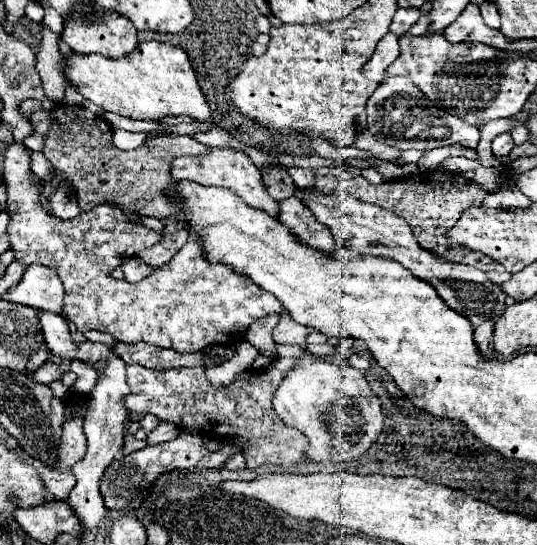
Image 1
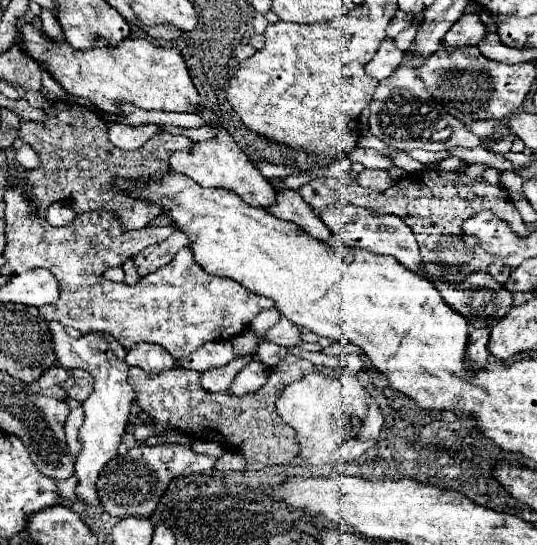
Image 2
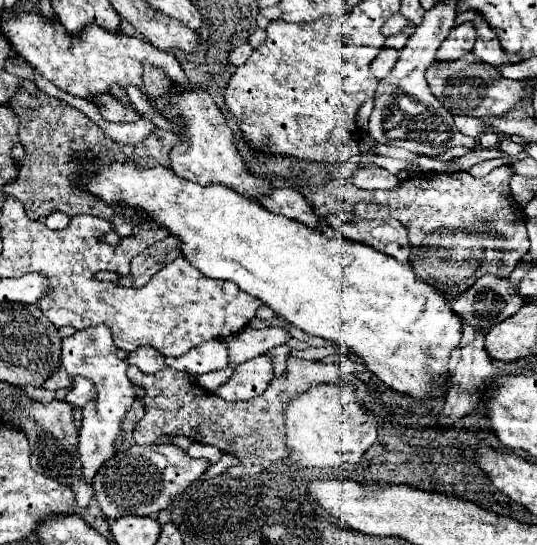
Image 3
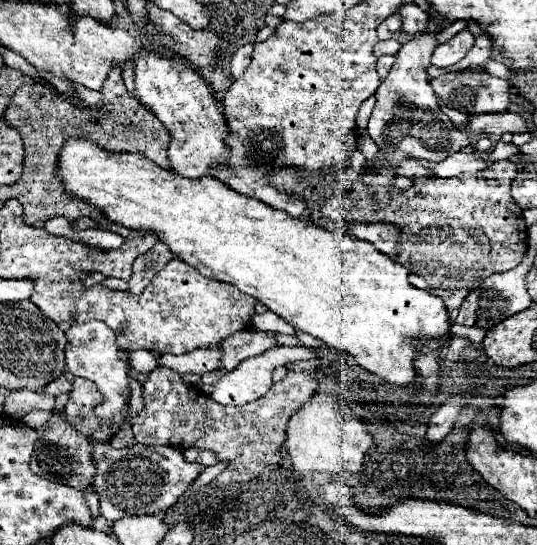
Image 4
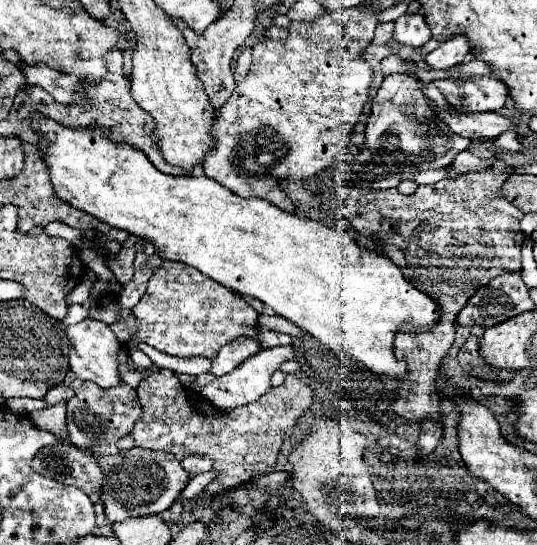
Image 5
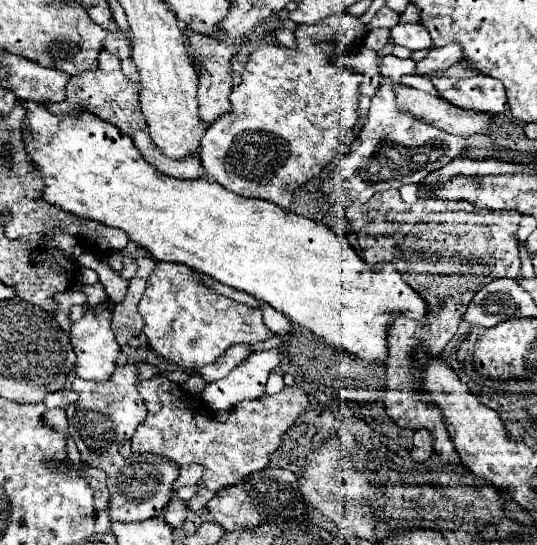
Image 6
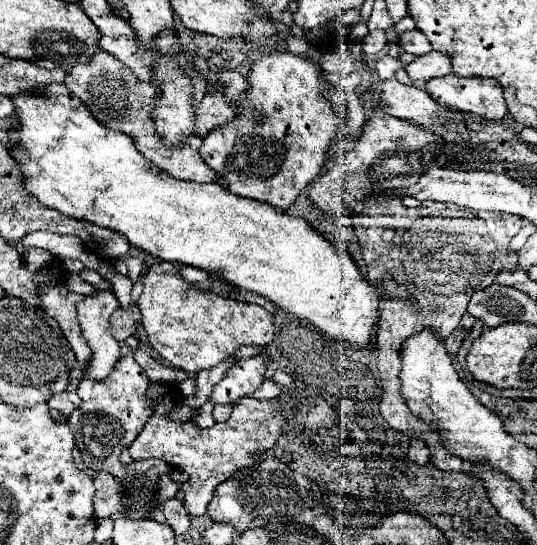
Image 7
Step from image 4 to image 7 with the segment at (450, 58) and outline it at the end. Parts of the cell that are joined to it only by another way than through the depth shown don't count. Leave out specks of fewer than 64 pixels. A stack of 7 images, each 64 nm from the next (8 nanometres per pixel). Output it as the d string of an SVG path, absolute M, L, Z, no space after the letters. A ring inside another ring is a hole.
M432 50L428 56L422 56L422 58L416 58L414 62L410 62L406 66L406 72L408 72L408 78L410 80L432 80L432 78L438 78L438 76L446 76L452 72L452 64L448 60L448 56L440 56L440 52Z

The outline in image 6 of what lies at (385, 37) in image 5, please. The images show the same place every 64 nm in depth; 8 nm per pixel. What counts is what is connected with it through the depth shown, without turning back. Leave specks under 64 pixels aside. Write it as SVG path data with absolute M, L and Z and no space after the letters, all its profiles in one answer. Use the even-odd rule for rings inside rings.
M378 28L378 30L370 30L366 36L364 36L364 46L374 50L374 52L380 52L386 44L388 44L388 36L390 36L390 30L386 28Z

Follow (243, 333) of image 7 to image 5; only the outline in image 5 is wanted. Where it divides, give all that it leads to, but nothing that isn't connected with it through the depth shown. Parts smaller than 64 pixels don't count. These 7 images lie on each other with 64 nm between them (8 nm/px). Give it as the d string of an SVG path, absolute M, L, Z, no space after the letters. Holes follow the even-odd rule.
M164 262L152 274L144 298L134 306L134 316L140 318L138 334L128 342L129 349L143 342L173 356L202 356L214 360L224 344L234 338L258 339L261 326L258 312L248 306L240 294L224 288L182 262Z

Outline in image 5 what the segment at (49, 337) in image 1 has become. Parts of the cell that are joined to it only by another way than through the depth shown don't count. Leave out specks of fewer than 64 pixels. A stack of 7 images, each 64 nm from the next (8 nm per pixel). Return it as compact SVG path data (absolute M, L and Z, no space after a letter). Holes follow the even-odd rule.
M86 318L74 326L66 328L66 334L70 338L70 346L74 354L70 354L70 370L82 378L82 380L92 380L102 388L110 388L114 384L120 384L120 372L116 364L116 356L120 350L120 342L116 340L114 332L106 322L100 322L96 318Z

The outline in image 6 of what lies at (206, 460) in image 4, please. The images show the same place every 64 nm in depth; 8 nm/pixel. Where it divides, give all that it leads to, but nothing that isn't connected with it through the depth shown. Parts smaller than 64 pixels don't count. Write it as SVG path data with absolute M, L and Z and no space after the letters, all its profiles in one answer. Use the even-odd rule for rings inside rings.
M182 468L182 474L178 476L178 480L172 484L172 492L180 490L182 486L190 486L190 484L196 484L198 478L200 478L200 472L202 468Z

